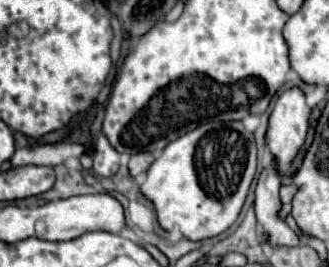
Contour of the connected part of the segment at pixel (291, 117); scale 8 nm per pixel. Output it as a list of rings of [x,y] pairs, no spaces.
[[[298,86],[286,88],[276,100],[268,126],[268,148],[280,168],[290,166],[302,148],[308,132],[308,118],[310,108],[304,92]]]

